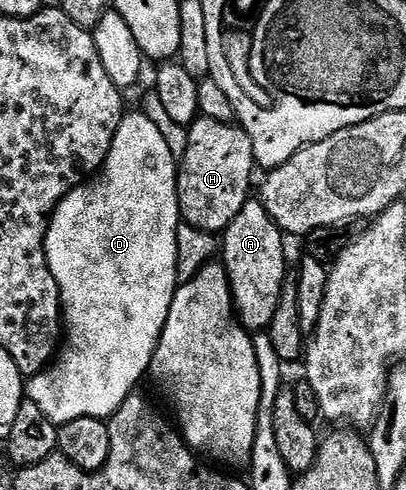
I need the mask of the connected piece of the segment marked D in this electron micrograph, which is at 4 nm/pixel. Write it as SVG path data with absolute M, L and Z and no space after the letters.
M143 112L127 113L118 125L100 176L68 192L50 216L46 259L60 288L64 337L50 365L29 379L28 398L55 424L80 417L110 419L129 394L135 393L134 385L147 377L174 291L180 285L176 272L178 174L179 163L168 150L160 129Z

